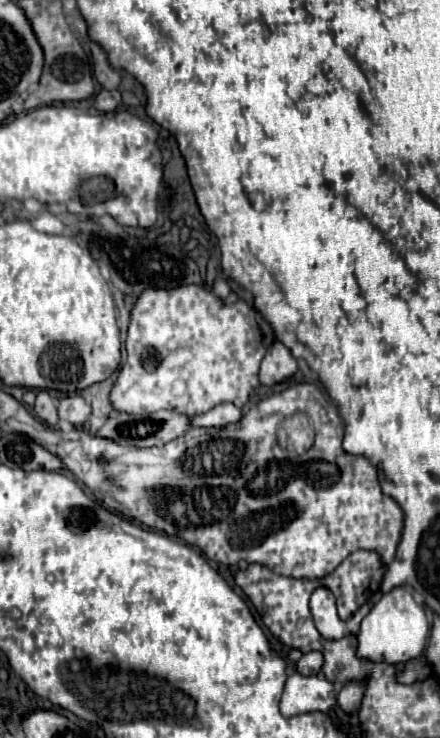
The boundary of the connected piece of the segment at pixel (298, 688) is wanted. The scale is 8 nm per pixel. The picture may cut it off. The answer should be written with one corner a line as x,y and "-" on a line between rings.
295,672
287,678
281,698
281,714
287,718
315,710
329,712
333,706
333,682
329,682
325,676
301,676

